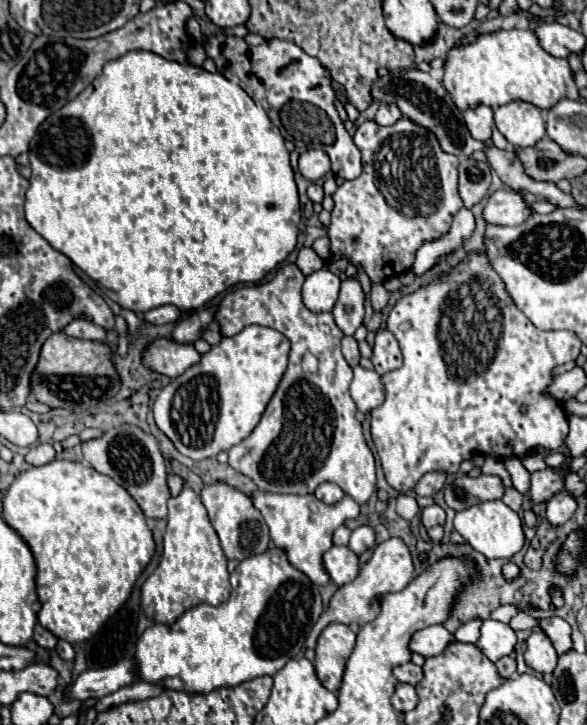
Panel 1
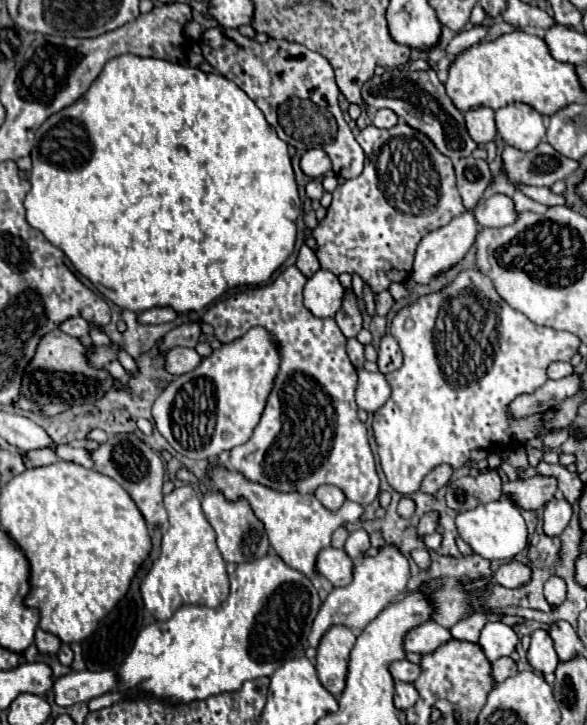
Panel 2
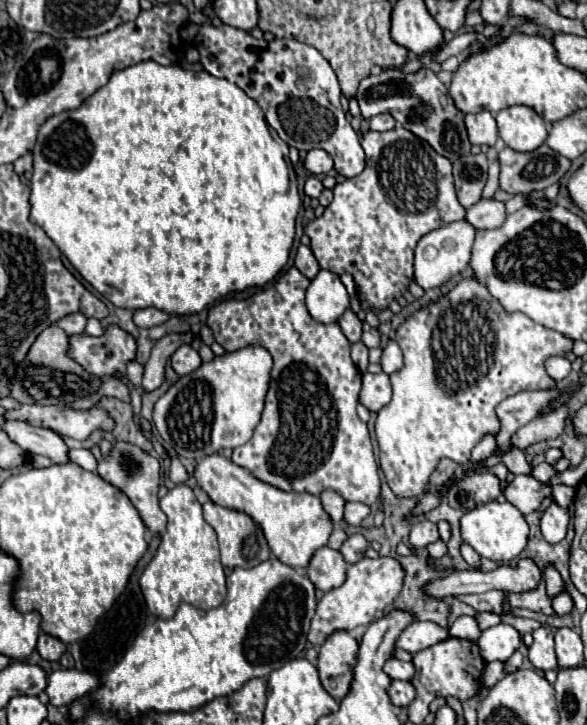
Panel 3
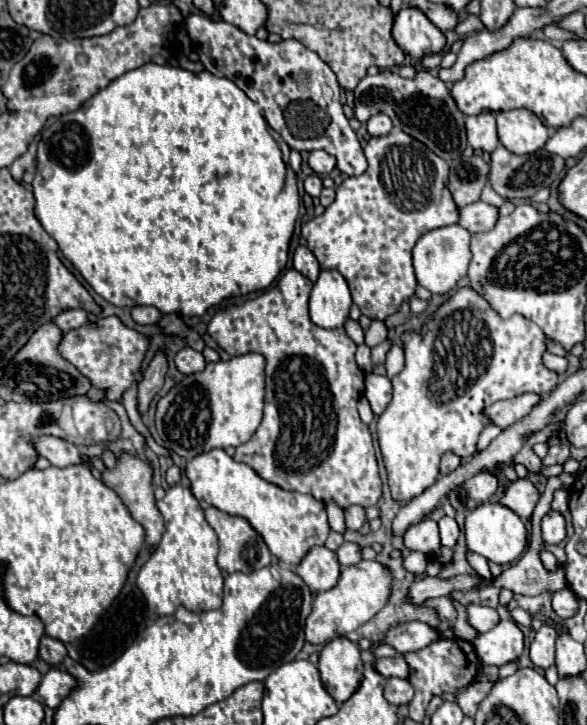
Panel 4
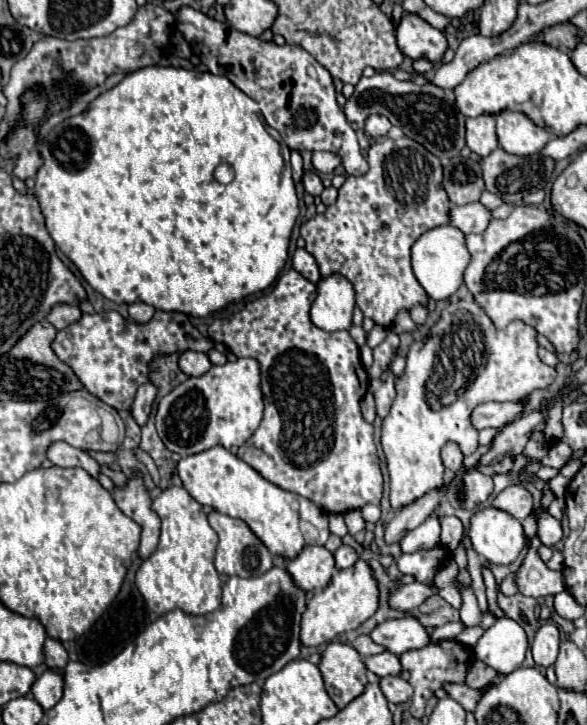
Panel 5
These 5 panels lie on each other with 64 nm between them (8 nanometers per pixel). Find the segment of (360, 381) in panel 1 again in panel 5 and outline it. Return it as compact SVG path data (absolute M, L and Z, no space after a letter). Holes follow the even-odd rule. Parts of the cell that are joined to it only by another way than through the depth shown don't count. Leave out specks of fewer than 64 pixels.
M386 376L386 380L372 378L372 380L370 380L370 388L368 388L368 390L374 394L376 414L378 414L380 418L384 418L384 416L388 414L388 410L390 410L392 400L396 398L394 376Z

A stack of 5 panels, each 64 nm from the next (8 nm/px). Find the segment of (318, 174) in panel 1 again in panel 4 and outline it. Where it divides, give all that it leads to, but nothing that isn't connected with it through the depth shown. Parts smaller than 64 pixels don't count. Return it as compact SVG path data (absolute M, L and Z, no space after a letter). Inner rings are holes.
M314 150L314 152L310 152L310 156L308 156L308 166L310 166L316 174L328 176L328 174L334 170L334 166L336 166L336 158L330 156L330 154L324 152L324 150Z

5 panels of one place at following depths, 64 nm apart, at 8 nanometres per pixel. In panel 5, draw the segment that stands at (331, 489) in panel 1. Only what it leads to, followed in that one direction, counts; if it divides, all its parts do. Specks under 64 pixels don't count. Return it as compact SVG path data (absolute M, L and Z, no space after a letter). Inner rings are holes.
M328 512L328 522L330 522L330 532L332 534L336 534L336 536L344 536L344 534L348 534L348 530L346 530L346 524L344 524L344 518L342 518L342 514L336 514L336 512Z

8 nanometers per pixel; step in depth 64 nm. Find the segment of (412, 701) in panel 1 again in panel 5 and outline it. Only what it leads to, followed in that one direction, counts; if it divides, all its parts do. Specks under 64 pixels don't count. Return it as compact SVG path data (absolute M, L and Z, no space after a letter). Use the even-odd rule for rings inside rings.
M400 676L380 678L380 688L382 688L386 700L392 704L404 704L406 700L412 698L412 686Z

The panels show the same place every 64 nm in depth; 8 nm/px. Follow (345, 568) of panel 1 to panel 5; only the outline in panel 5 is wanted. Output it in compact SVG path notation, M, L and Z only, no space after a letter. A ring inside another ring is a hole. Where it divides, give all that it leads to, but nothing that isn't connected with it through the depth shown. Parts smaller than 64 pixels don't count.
M308 546L294 560L288 560L286 568L300 588L316 592L328 586L328 580L336 572L336 562L324 546Z

